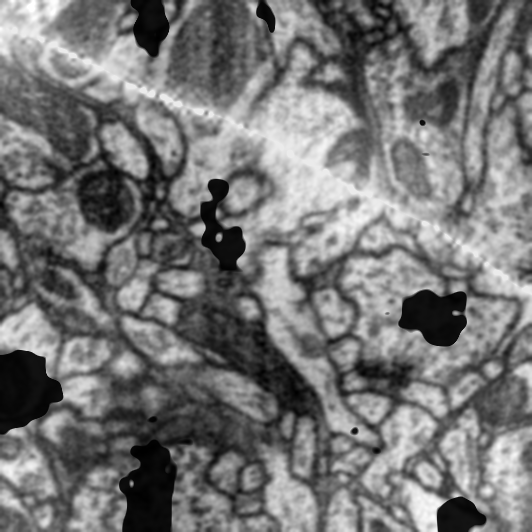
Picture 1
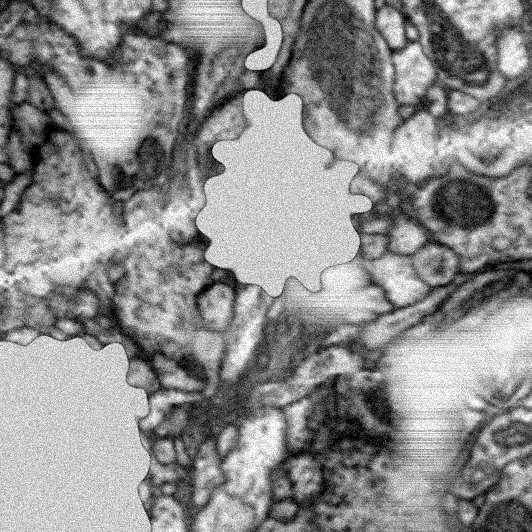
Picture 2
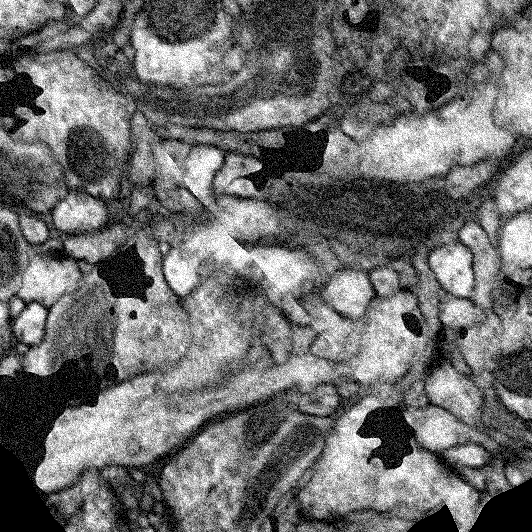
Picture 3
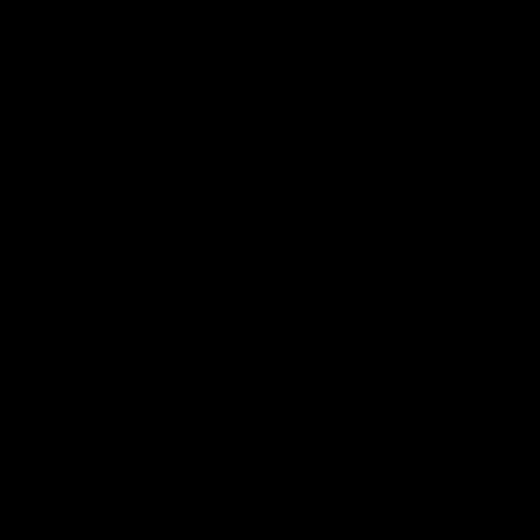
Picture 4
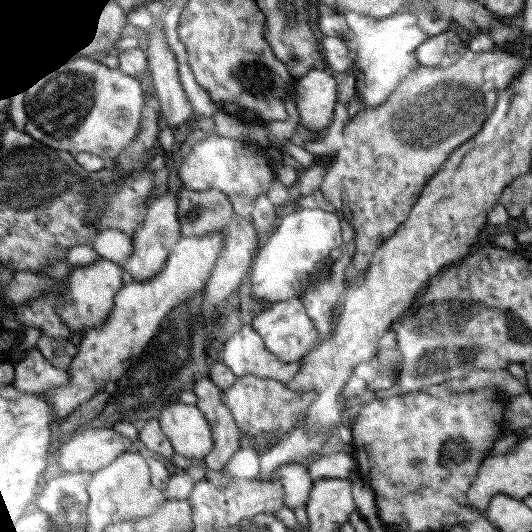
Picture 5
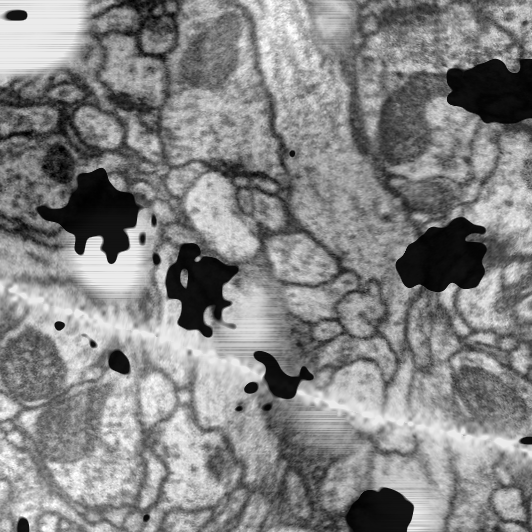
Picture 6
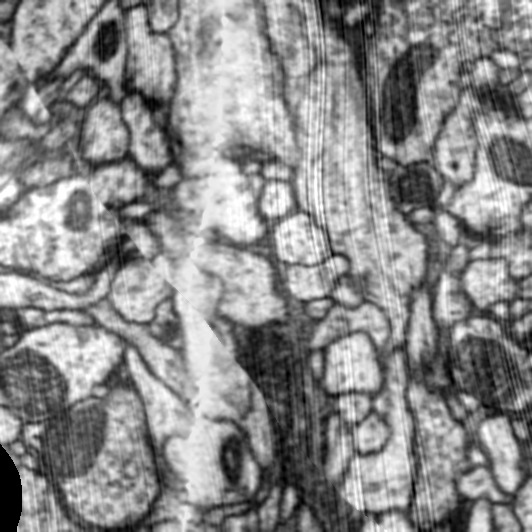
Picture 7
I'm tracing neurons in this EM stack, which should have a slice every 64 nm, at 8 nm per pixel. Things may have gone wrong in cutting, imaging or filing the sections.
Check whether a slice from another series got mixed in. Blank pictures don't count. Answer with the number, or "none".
none

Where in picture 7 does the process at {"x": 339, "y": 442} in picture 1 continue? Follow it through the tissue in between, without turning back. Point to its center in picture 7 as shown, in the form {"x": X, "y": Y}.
{"x": 355, "y": 408}

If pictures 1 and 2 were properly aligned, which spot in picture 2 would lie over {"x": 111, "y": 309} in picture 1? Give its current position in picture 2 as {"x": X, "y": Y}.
{"x": 432, "y": 304}

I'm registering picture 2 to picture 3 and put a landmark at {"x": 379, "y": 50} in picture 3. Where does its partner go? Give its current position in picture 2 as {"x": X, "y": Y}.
{"x": 353, "y": 479}

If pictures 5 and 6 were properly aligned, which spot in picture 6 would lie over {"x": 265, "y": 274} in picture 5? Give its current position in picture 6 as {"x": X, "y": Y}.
{"x": 228, "y": 253}

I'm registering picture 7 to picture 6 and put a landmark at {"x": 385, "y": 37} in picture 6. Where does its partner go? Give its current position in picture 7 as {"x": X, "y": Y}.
{"x": 390, "y": 13}

